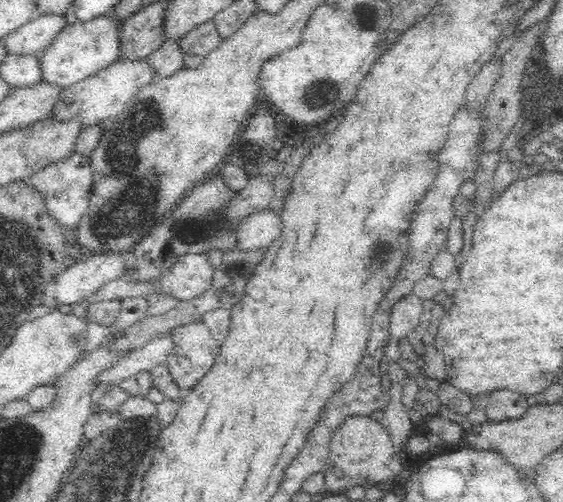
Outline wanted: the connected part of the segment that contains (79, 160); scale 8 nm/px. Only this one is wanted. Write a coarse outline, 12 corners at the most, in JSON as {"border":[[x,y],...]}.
{"border":[[73,151],[29,178],[51,215],[76,228],[95,188],[92,153]]}

